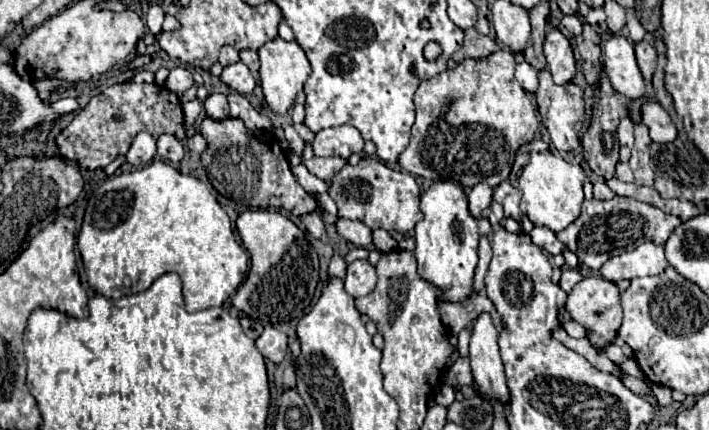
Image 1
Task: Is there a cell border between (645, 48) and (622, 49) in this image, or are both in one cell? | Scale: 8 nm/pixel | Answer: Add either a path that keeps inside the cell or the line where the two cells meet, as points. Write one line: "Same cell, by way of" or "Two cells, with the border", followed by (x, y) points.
Two cells, with the border (633, 43), (638, 66), (641, 70), (641, 73), (643, 74), (644, 82), (646, 82), (646, 86), (648, 88)

